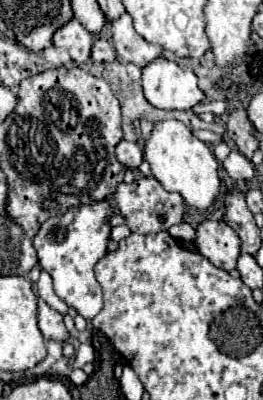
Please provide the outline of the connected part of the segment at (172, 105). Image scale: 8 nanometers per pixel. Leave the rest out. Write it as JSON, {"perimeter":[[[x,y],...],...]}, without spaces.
{"perimeter":[[[158,57],[142,67],[142,87],[144,97],[158,109],[192,109],[204,99],[204,93],[196,85],[196,75],[166,57]]]}

